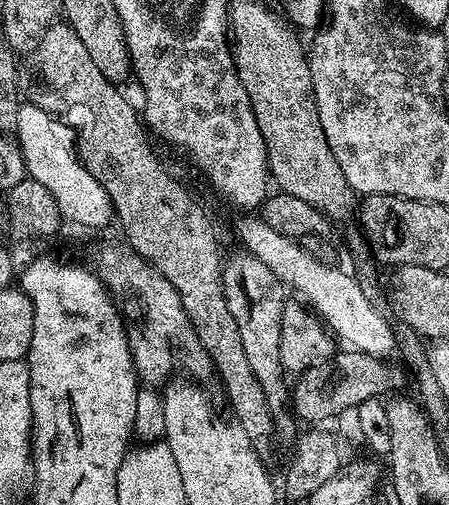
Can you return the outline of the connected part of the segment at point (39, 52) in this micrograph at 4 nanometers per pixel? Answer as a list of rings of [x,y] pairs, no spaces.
[[[65,23],[51,24],[42,34],[36,47],[25,58],[26,66],[21,66],[20,81],[24,86],[27,102],[44,111],[48,111],[58,120],[63,121],[69,129],[74,130],[78,143],[78,157],[84,163],[88,175],[104,187],[114,204],[114,217],[122,224],[122,233],[126,236],[125,244],[138,253],[153,269],[160,271],[168,283],[180,295],[184,311],[190,320],[190,326],[200,339],[203,349],[208,354],[209,364],[214,364],[218,377],[222,380],[222,389],[226,392],[226,401],[230,404],[233,420],[248,435],[248,439],[259,450],[265,451],[270,445],[270,436],[275,436],[273,415],[265,401],[265,393],[252,373],[243,344],[240,343],[239,328],[228,311],[228,300],[222,286],[224,257],[218,254],[218,237],[214,234],[214,225],[210,217],[194,202],[194,197],[162,166],[160,158],[150,146],[151,136],[143,118],[130,106],[130,101],[122,93],[117,93],[115,82],[100,75],[100,67],[92,63],[84,43]]]

